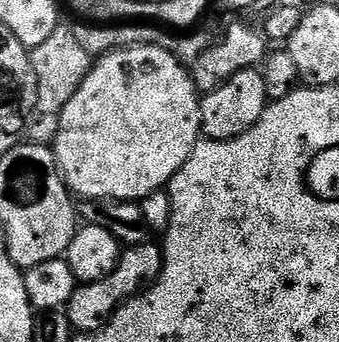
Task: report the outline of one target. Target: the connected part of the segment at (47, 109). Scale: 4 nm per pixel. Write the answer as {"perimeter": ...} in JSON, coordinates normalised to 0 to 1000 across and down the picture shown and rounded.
{"perimeter":[[[198,73],[174,76],[133,129],[94,140],[88,152],[91,187],[109,213],[112,295],[103,313],[103,351],[83,374],[80,401],[94,418],[145,424],[159,415],[177,377],[177,342],[192,313],[268,205],[274,173],[239,140],[227,108],[215,105],[206,76]]]}

